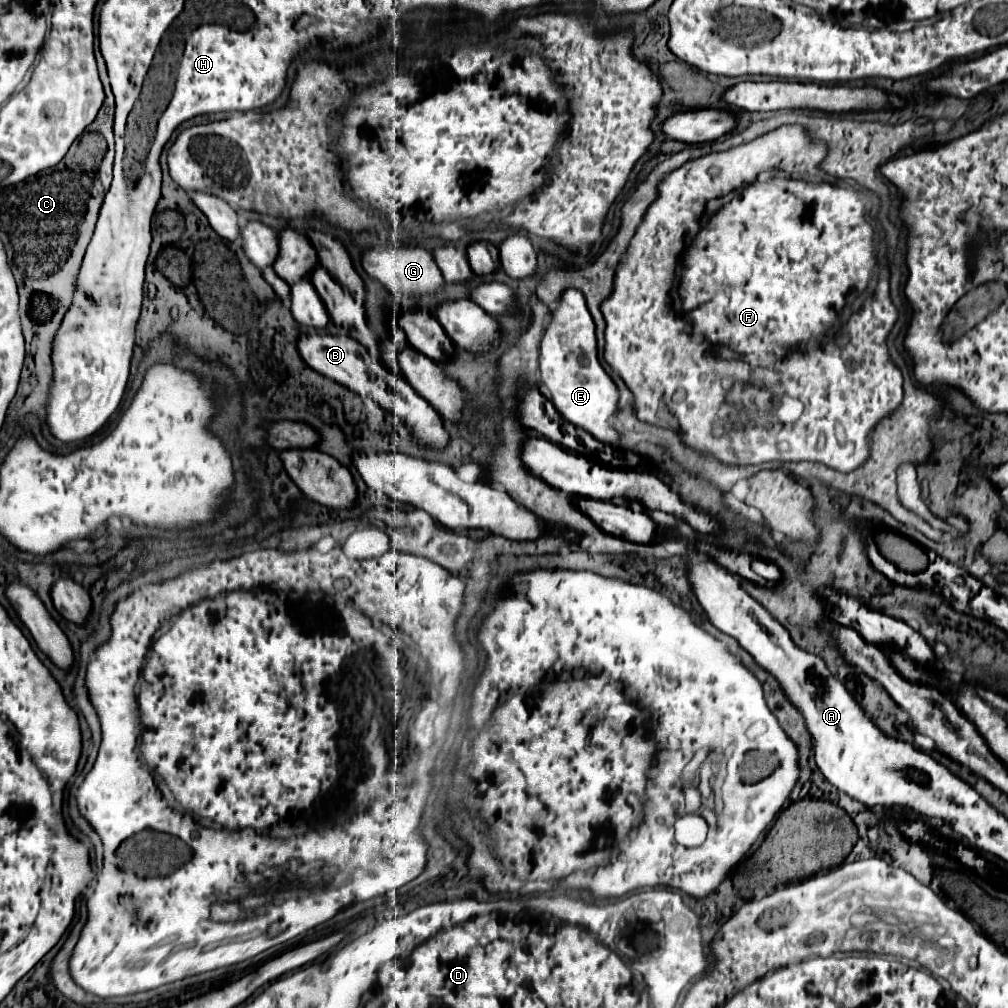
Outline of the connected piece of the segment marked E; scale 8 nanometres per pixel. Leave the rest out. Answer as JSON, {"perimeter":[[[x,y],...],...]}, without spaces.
{"perimeter":[[[567,289],[559,299],[559,307],[551,313],[539,347],[539,369],[541,387],[547,389],[547,395],[565,421],[585,429],[597,441],[619,445],[619,435],[609,425],[609,417],[617,411],[617,387],[597,359],[595,323],[579,289]]]}

